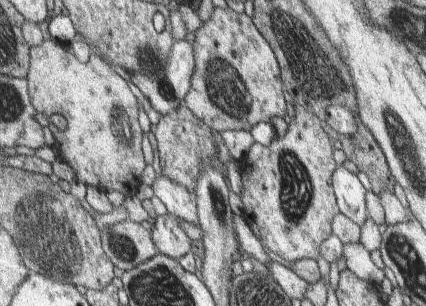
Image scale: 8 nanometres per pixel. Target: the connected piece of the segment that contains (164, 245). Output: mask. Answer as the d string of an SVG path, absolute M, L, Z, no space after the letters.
M169 213L154 217L155 228L152 230L155 245L162 255L176 259L183 258L185 254L191 252L194 241L189 238L189 234L181 228L179 218Z

